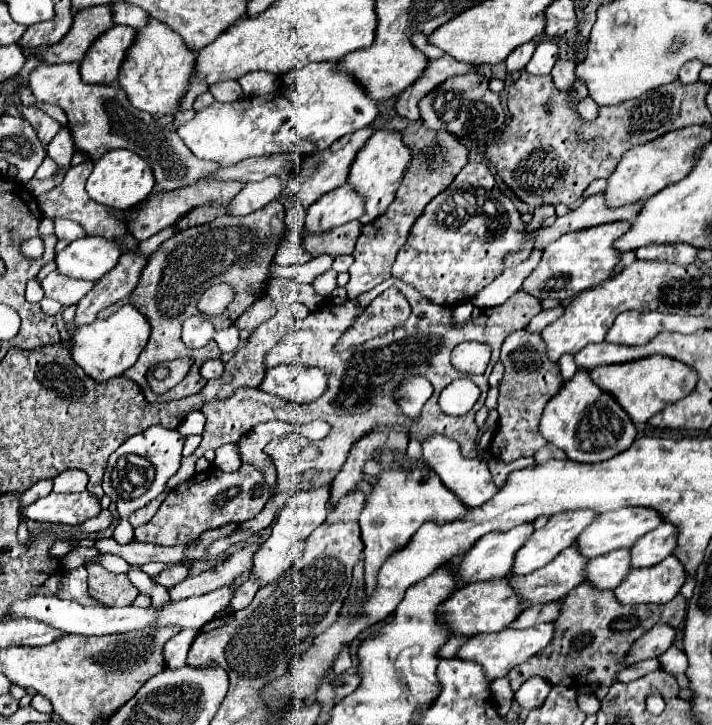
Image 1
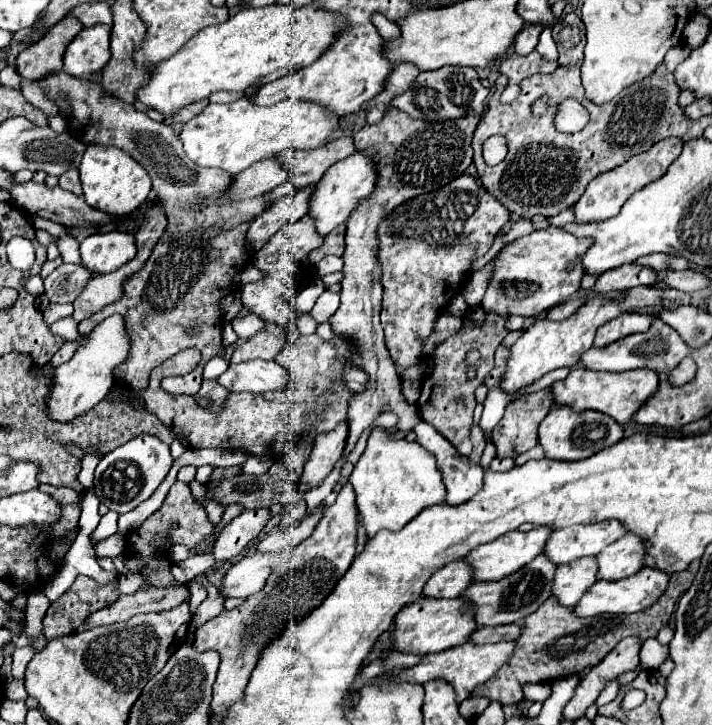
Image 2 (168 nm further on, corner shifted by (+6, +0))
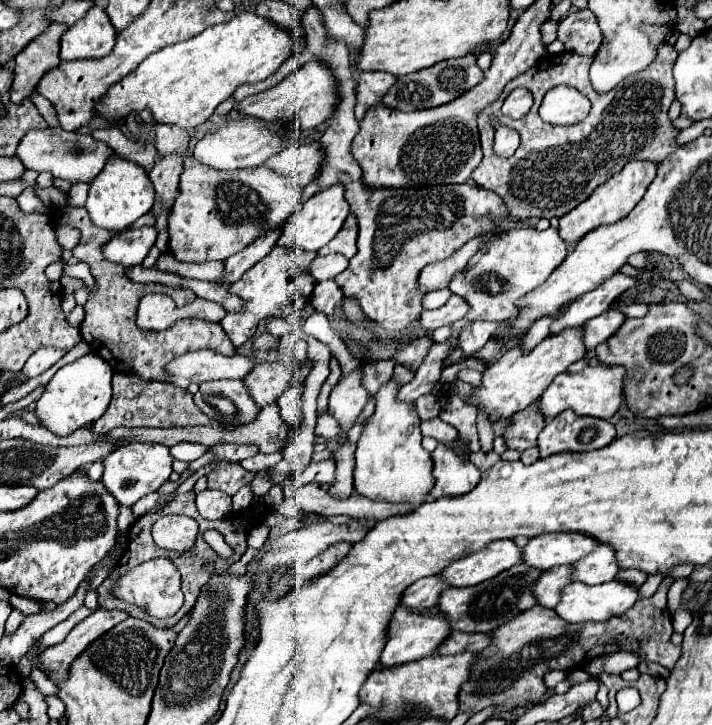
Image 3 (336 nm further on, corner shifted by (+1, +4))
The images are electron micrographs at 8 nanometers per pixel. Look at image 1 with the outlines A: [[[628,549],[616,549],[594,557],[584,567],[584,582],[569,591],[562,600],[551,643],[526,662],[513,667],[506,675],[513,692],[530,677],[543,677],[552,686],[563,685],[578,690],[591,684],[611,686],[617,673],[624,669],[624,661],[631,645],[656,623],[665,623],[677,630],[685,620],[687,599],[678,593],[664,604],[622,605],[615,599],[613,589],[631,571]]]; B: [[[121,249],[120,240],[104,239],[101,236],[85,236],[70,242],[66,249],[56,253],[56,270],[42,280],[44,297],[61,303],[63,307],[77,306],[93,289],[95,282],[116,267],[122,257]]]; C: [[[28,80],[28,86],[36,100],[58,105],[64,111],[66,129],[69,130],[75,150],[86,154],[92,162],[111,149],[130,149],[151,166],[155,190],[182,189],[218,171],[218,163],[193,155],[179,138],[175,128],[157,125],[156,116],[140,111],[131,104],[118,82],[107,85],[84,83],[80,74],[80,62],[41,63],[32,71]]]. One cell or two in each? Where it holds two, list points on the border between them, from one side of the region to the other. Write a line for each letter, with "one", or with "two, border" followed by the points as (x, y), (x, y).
A: two, border (584, 582), (586, 581), (598, 590), (612, 590)
B: two, border (56, 270), (68, 277), (85, 278), (94, 282)
C: one

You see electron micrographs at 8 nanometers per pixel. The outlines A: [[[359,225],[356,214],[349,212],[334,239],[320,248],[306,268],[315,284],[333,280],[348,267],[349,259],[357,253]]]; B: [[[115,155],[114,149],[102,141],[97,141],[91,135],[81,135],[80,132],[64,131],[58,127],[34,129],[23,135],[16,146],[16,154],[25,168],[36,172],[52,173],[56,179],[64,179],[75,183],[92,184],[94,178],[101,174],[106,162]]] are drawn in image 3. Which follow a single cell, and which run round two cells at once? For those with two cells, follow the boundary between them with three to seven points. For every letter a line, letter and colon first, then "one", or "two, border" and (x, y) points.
A: two, border (316, 253), (324, 255), (338, 252), (348, 259)
B: one

